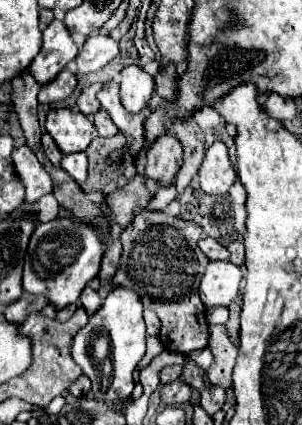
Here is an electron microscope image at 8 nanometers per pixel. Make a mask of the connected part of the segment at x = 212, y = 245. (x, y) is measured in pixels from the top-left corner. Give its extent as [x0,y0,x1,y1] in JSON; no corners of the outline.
[199,238,229,260]

